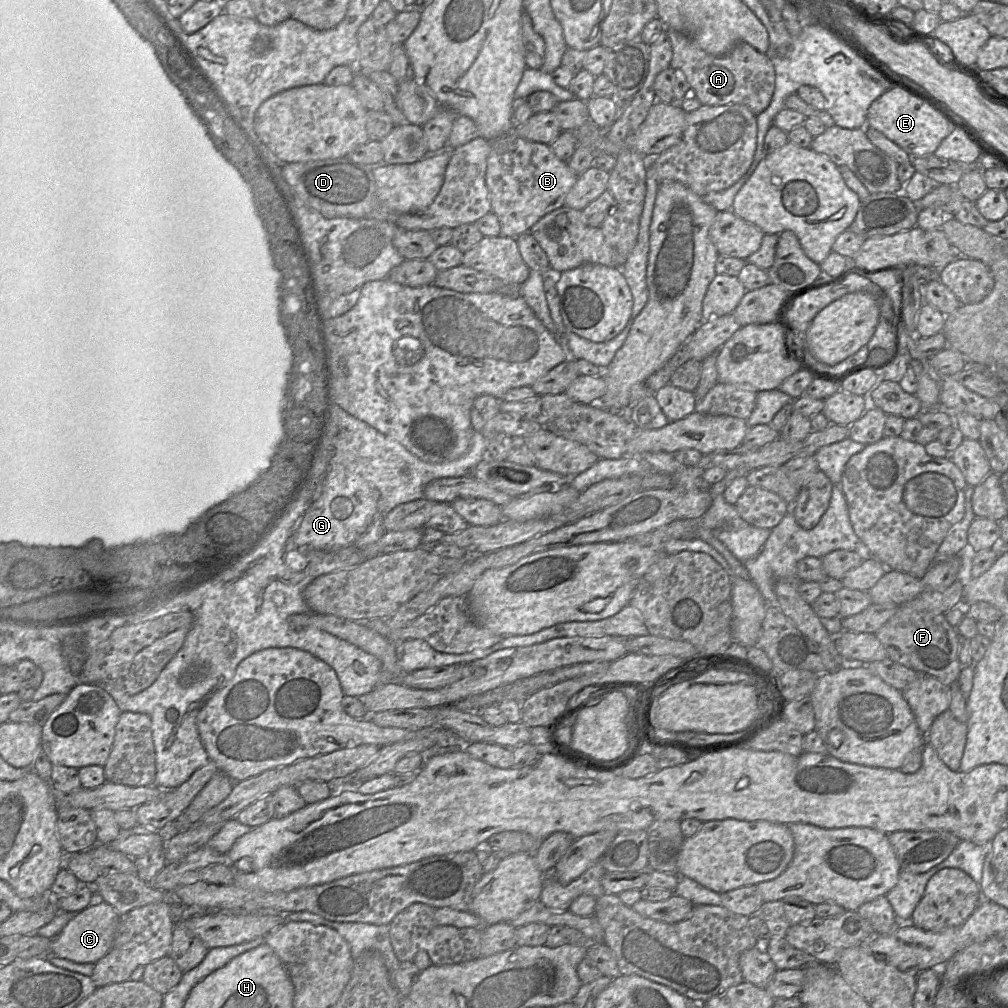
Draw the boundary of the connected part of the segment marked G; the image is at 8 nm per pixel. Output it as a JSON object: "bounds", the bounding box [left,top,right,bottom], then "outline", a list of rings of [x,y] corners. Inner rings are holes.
{"bounds":[102,159,659,790],"outline":[[[646,159],[646,169],[647,169],[647,174],[646,174],[646,186],[647,186],[647,191],[646,191],[646,196],[645,196],[645,201],[644,201],[644,207],[643,207],[643,211],[642,211],[642,215],[641,215],[641,218],[640,218],[640,225],[639,225],[639,235],[638,235],[638,239],[637,239],[637,244],[636,244],[636,246],[635,246],[635,247],[634,247],[634,249],[633,249],[633,251],[632,251],[632,252],[631,252],[631,254],[630,254],[630,255],[629,255],[629,256],[628,256],[628,258],[627,258],[627,261],[626,261],[626,262],[625,262],[625,264],[624,264],[624,265],[623,265],[623,267],[621,267],[621,271],[622,271],[622,273],[623,273],[623,275],[624,275],[624,277],[625,277],[625,279],[626,279],[626,281],[627,281],[627,283],[628,283],[628,285],[629,285],[629,287],[630,287],[630,290],[631,290],[631,292],[632,292],[632,295],[633,295],[633,309],[632,309],[632,314],[631,314],[631,317],[630,317],[630,319],[629,319],[629,321],[628,321],[628,323],[627,323],[627,325],[626,325],[626,326],[625,326],[625,328],[624,328],[624,329],[623,329],[623,330],[622,330],[622,331],[621,331],[621,332],[620,332],[620,333],[619,333],[619,334],[618,334],[618,335],[617,335],[617,336],[616,336],[616,337],[614,337],[614,338],[613,338],[613,339],[611,339],[611,340],[609,340],[609,341],[606,341],[606,342],[592,342],[592,341],[589,341],[589,340],[587,340],[587,339],[584,339],[584,338],[582,338],[582,337],[580,337],[580,336],[578,336],[578,335],[577,335],[577,334],[575,334],[575,333],[573,333],[573,332],[570,332],[570,331],[568,331],[568,330],[566,330],[566,341],[567,341],[567,344],[568,344],[568,350],[565,350],[565,349],[563,349],[563,348],[562,348],[562,347],[561,347],[561,345],[560,345],[560,344],[559,344],[559,342],[558,342],[558,340],[557,340],[557,339],[556,339],[556,338],[555,338],[555,336],[554,336],[554,335],[553,335],[553,333],[551,333],[551,332],[550,332],[550,331],[549,331],[549,330],[548,330],[548,329],[547,329],[547,328],[546,328],[546,327],[545,327],[545,326],[544,326],[544,325],[543,325],[543,324],[542,324],[542,323],[541,323],[541,321],[540,321],[540,320],[539,320],[539,319],[538,319],[538,318],[537,318],[537,316],[536,316],[536,315],[535,315],[535,313],[534,313],[534,312],[533,312],[533,310],[532,310],[532,309],[531,309],[531,307],[530,307],[530,306],[529,306],[529,305],[528,305],[528,304],[527,304],[527,302],[526,302],[526,301],[525,301],[525,299],[524,299],[524,298],[523,298],[523,297],[522,297],[522,296],[520,296],[520,297],[518,297],[518,298],[511,298],[511,297],[508,297],[508,296],[505,296],[505,295],[501,295],[501,294],[497,294],[497,293],[460,293],[460,292],[456,292],[456,291],[453,291],[453,290],[449,290],[449,289],[445,289],[445,288],[439,288],[439,287],[437,287],[437,286],[435,286],[435,285],[433,285],[433,284],[430,284],[430,285],[424,285],[424,286],[420,286],[420,287],[409,287],[409,286],[405,286],[405,285],[401,285],[401,284],[399,284],[399,283],[395,283],[395,282],[393,282],[393,281],[391,281],[391,280],[390,280],[390,279],[387,279],[387,278],[385,278],[385,279],[383,279],[383,280],[376,280],[376,281],[370,281],[370,282],[367,282],[367,283],[365,283],[365,284],[364,284],[364,285],[363,285],[363,287],[362,287],[362,289],[361,289],[361,293],[360,293],[360,297],[359,297],[359,299],[358,299],[358,301],[357,301],[357,303],[356,303],[356,304],[355,304],[355,306],[354,306],[354,307],[352,307],[352,308],[351,308],[351,309],[350,309],[350,310],[349,310],[349,311],[348,311],[348,312],[346,312],[346,313],[345,313],[345,314],[343,314],[343,315],[341,315],[341,316],[338,316],[338,317],[335,317],[335,318],[332,318],[332,319],[329,319],[329,320],[324,320],[324,321],[323,321],[323,322],[322,322],[322,335],[323,335],[323,340],[324,340],[324,344],[325,344],[325,349],[326,349],[326,356],[327,356],[327,369],[328,369],[328,376],[329,376],[329,405],[328,405],[328,407],[327,407],[327,413],[326,413],[326,422],[325,422],[325,426],[324,426],[324,430],[323,430],[323,434],[322,434],[322,437],[321,437],[321,440],[320,440],[320,443],[319,443],[319,445],[318,445],[318,447],[317,447],[317,450],[316,450],[316,452],[315,452],[315,455],[314,455],[314,458],[313,458],[313,463],[312,463],[312,466],[311,466],[311,469],[310,469],[310,471],[309,471],[309,474],[308,474],[308,477],[307,477],[307,480],[306,480],[306,482],[305,482],[305,485],[304,485],[304,487],[303,487],[303,489],[302,489],[302,490],[301,490],[301,492],[300,492],[300,494],[299,494],[299,496],[298,496],[298,497],[297,497],[297,499],[296,499],[296,500],[295,500],[295,501],[294,501],[294,502],[293,502],[293,503],[292,503],[292,504],[291,504],[291,505],[290,505],[290,506],[289,506],[289,507],[288,507],[288,508],[287,508],[287,509],[286,509],[286,511],[285,511],[285,512],[284,512],[284,514],[283,514],[283,515],[282,515],[282,517],[281,517],[281,518],[280,518],[280,519],[279,519],[279,521],[278,521],[278,522],[277,522],[277,524],[276,524],[276,525],[275,525],[275,527],[274,527],[274,528],[273,528],[273,529],[272,529],[272,530],[269,530],[269,531],[271,531],[271,532],[270,532],[270,533],[269,533],[269,534],[268,534],[268,535],[267,535],[267,536],[266,536],[266,537],[265,537],[265,538],[264,538],[264,539],[263,539],[263,541],[262,541],[262,542],[261,542],[261,543],[260,543],[260,545],[259,545],[259,546],[258,546],[258,547],[257,547],[257,548],[256,548],[256,549],[255,549],[255,550],[254,550],[254,551],[252,551],[252,552],[251,552],[251,553],[249,553],[249,554],[248,554],[248,555],[246,555],[246,556],[245,556],[245,557],[243,557],[243,558],[241,558],[241,559],[240,559],[240,560],[239,560],[239,561],[238,561],[238,562],[236,562],[236,563],[235,563],[235,564],[234,564],[234,565],[233,565],[233,566],[232,566],[232,567],[230,567],[230,568],[229,568],[229,569],[227,569],[227,570],[226,570],[226,571],[224,571],[224,572],[223,572],[223,573],[221,573],[221,574],[220,574],[220,575],[219,575],[219,576],[217,576],[217,577],[216,577],[216,578],[214,578],[214,579],[213,579],[213,580],[211,580],[211,581],[209,581],[209,582],[207,582],[207,583],[205,583],[205,584],[203,584],[203,585],[201,585],[201,586],[200,586],[200,587],[198,587],[198,588],[195,588],[195,585],[194,585],[194,584],[192,584],[192,583],[191,583],[191,584],[190,584],[190,585],[187,585],[187,586],[185,586],[185,588],[182,588],[182,589],[181,589],[181,590],[180,590],[180,591],[179,591],[179,592],[180,592],[180,594],[185,594],[185,595],[182,595],[182,596],[179,596],[179,597],[178,597],[178,598],[176,598],[176,599],[175,599],[175,600],[174,600],[174,602],[173,602],[173,603],[172,603],[172,610],[171,610],[171,611],[170,611],[170,612],[168,612],[168,613],[166,613],[166,614],[164,614],[164,616],[165,616],[165,615],[167,615],[167,614],[170,614],[170,613],[177,613],[177,612],[183,612],[183,611],[188,611],[188,612],[190,612],[190,613],[191,613],[191,614],[192,614],[192,615],[193,615],[193,616],[194,616],[194,623],[193,623],[193,626],[192,626],[192,628],[191,628],[191,630],[190,630],[190,631],[189,631],[189,632],[188,632],[188,634],[187,634],[187,636],[186,636],[186,638],[185,638],[185,641],[184,641],[184,643],[183,643],[183,645],[182,645],[182,647],[181,647],[181,649],[180,649],[180,650],[179,650],[179,651],[178,651],[178,652],[177,652],[177,654],[176,654],[176,655],[175,655],[175,656],[174,656],[174,657],[173,657],[173,658],[172,658],[172,659],[171,659],[171,660],[170,660],[170,661],[169,661],[169,662],[168,662],[168,664],[167,664],[167,665],[166,665],[166,666],[165,666],[165,668],[164,668],[164,669],[163,669],[163,670],[162,670],[162,672],[161,672],[161,673],[160,673],[160,675],[159,675],[159,677],[158,677],[158,678],[157,678],[157,680],[156,680],[156,681],[155,681],[155,682],[154,682],[154,683],[153,683],[153,684],[152,684],[152,685],[151,685],[151,686],[150,686],[150,687],[148,687],[148,688],[147,688],[147,689],[145,689],[145,690],[143,690],[143,691],[142,691],[142,692],[140,692],[140,693],[138,693],[138,694],[135,694],[135,695],[128,695],[128,694],[126,694],[126,693],[124,693],[124,692],[122,692],[122,691],[120,691],[120,690],[116,690],[116,689],[113,689],[113,688],[111,688],[111,687],[109,687],[109,686],[107,686],[107,685],[102,685],[102,689],[104,689],[104,690],[105,690],[105,691],[106,691],[106,692],[107,692],[107,693],[109,693],[109,695],[110,695],[110,696],[111,696],[111,697],[112,697],[112,698],[113,698],[113,699],[114,699],[114,701],[115,701],[115,702],[116,702],[116,704],[117,704],[117,706],[118,706],[118,708],[119,708],[119,709],[120,709],[120,710],[121,710],[121,711],[122,711],[122,712],[134,712],[134,713],[143,713],[143,714],[147,714],[147,715],[149,715],[149,716],[150,716],[150,718],[151,718],[151,725],[152,725],[152,738],[153,738],[153,742],[154,742],[154,747],[155,747],[155,763],[156,763],[156,779],[155,779],[155,785],[156,785],[156,786],[158,786],[158,787],[159,787],[159,788],[161,788],[161,789],[162,789],[162,790],[171,790],[171,789],[175,789],[175,788],[177,788],[177,787],[178,787],[178,786],[180,786],[180,785],[182,785],[182,784],[183,784],[183,783],[184,783],[184,782],[186,782],[186,781],[187,781],[187,780],[188,780],[188,779],[189,779],[189,778],[190,778],[190,777],[191,777],[191,775],[192,775],[192,774],[193,774],[193,773],[194,773],[194,772],[195,772],[195,771],[196,771],[196,770],[198,770],[198,769],[200,769],[200,768],[201,768],[201,767],[203,767],[203,766],[205,766],[205,765],[206,765],[206,764],[207,764],[207,763],[209,763],[209,762],[210,762],[210,758],[209,758],[209,755],[208,755],[208,753],[207,753],[207,752],[206,752],[206,750],[205,750],[205,748],[204,748],[204,745],[203,745],[203,743],[202,743],[202,741],[201,741],[201,738],[200,738],[200,735],[199,735],[199,732],[198,732],[198,728],[197,728],[197,715],[198,715],[198,713],[199,713],[199,711],[200,711],[200,710],[201,710],[201,709],[202,709],[202,707],[203,707],[203,706],[204,706],[204,705],[205,705],[205,704],[206,704],[206,703],[207,703],[207,702],[208,702],[208,701],[209,701],[209,699],[210,699],[210,698],[211,698],[211,697],[212,697],[212,696],[213,696],[213,695],[214,695],[214,694],[215,694],[215,693],[217,693],[217,692],[218,692],[218,691],[220,691],[220,690],[221,690],[221,689],[223,689],[223,688],[224,688],[224,687],[225,687],[225,686],[226,686],[226,685],[227,685],[227,684],[228,684],[228,683],[229,683],[229,681],[230,681],[230,680],[231,680],[231,679],[232,679],[232,678],[233,678],[233,676],[234,676],[234,674],[235,674],[235,671],[236,671],[236,669],[237,669],[237,667],[238,667],[238,665],[239,665],[239,664],[240,664],[240,663],[241,663],[241,662],[242,662],[242,661],[243,661],[243,660],[244,660],[244,659],[246,659],[246,658],[247,658],[247,657],[249,657],[249,656],[251,656],[251,655],[252,655],[252,654],[254,654],[254,653],[256,653],[256,652],[259,652],[259,651],[261,651],[261,650],[265,650],[265,649],[268,649],[268,648],[295,648],[295,649],[298,649],[298,650],[302,650],[302,651],[305,651],[305,652],[308,652],[308,653],[310,653],[310,654],[311,654],[311,655],[313,655],[313,656],[314,656],[314,657],[316,657],[316,658],[318,658],[318,659],[320,659],[320,660],[322,660],[322,661],[323,661],[323,662],[325,662],[325,663],[326,663],[326,664],[328,664],[328,665],[329,665],[329,666],[330,666],[330,667],[331,667],[331,668],[332,668],[332,669],[333,669],[333,670],[334,670],[334,671],[335,671],[335,673],[336,673],[336,675],[337,675],[337,678],[338,678],[338,680],[339,680],[339,682],[340,682],[340,686],[341,686],[341,689],[342,689],[342,691],[343,691],[343,694],[344,694],[344,695],[345,695],[345,696],[352,696],[352,697],[360,697],[360,696],[362,696],[362,695],[364,695],[364,694],[367,694],[367,693],[369,693],[369,692],[371,692],[371,691],[373,691],[373,690],[374,690],[374,689],[375,689],[375,688],[376,688],[376,687],[378,687],[378,686],[381,686],[381,673],[380,673],[380,670],[381,670],[381,667],[379,667],[379,659],[378,659],[378,658],[376,658],[376,657],[375,657],[375,656],[374,656],[374,655],[372,655],[372,654],[370,654],[370,653],[367,653],[367,652],[365,652],[365,651],[364,651],[364,650],[362,650],[362,649],[360,649],[360,648],[359,648],[359,647],[357,647],[357,646],[355,646],[355,645],[353,645],[353,644],[351,644],[351,643],[349,643],[349,642],[347,642],[347,641],[345,641],[345,640],[342,640],[342,639],[340,639],[340,638],[338,638],[338,637],[336,637],[336,636],[333,636],[333,635],[331,635],[331,634],[329,634],[329,633],[327,633],[327,632],[324,632],[324,631],[322,631],[322,630],[319,630],[319,629],[316,629],[316,628],[310,628],[310,629],[307,629],[307,630],[304,630],[304,631],[295,631],[295,630],[293,630],[293,629],[292,629],[292,628],[291,628],[291,627],[290,627],[290,625],[289,625],[289,622],[288,622],[288,619],[289,619],[289,617],[290,617],[290,616],[291,616],[291,615],[294,615],[294,614],[305,614],[305,613],[308,613],[308,612],[310,612],[310,610],[309,610],[309,608],[308,608],[308,606],[307,606],[307,604],[306,604],[306,602],[305,602],[305,600],[304,600],[304,598],[303,598],[303,592],[304,592],[304,590],[305,590],[305,588],[306,588],[306,587],[307,587],[307,586],[308,586],[308,585],[309,585],[309,584],[310,584],[310,583],[311,583],[311,582],[312,582],[312,581],[313,581],[313,580],[314,580],[314,579],[316,579],[316,578],[317,578],[317,577],[319,577],[319,576],[321,576],[321,575],[325,575],[325,574],[329,574],[329,573],[332,573],[332,572],[334,572],[334,571],[339,571],[339,570],[346,570],[346,569],[351,569],[351,568],[354,568],[354,567],[356,567],[356,566],[358,566],[358,565],[359,565],[359,564],[361,564],[361,563],[362,563],[362,562],[364,562],[364,561],[365,561],[365,560],[366,560],[366,559],[367,559],[367,558],[366,558],[366,557],[365,557],[365,556],[364,556],[364,554],[363,554],[363,551],[362,551],[362,550],[363,550],[363,548],[364,548],[364,547],[366,547],[366,546],[367,546],[367,545],[369,545],[369,544],[372,544],[372,543],[375,543],[375,542],[377,542],[377,541],[378,541],[378,540],[379,540],[379,539],[380,539],[380,538],[381,538],[381,537],[382,537],[382,536],[383,536],[383,535],[384,535],[384,534],[385,534],[385,533],[386,533],[386,531],[385,531],[385,529],[384,529],[384,526],[383,526],[383,520],[384,520],[384,518],[385,518],[385,516],[386,516],[386,515],[387,515],[387,514],[388,514],[388,513],[389,513],[389,512],[390,512],[390,511],[391,511],[391,510],[392,510],[392,509],[394,509],[394,508],[395,508],[395,507],[396,507],[396,506],[398,506],[398,505],[401,505],[401,504],[404,504],[404,503],[408,503],[408,502],[412,502],[412,501],[414,501],[414,500],[419,500],[419,499],[421,499],[421,498],[423,498],[423,491],[424,491],[424,488],[425,488],[425,486],[426,486],[426,485],[427,485],[427,484],[428,484],[428,483],[429,483],[429,482],[431,482],[431,481],[433,481],[433,480],[436,480],[436,479],[441,479],[441,478],[457,478],[457,477],[463,477],[463,476],[467,476],[467,475],[471,475],[471,472],[472,472],[472,470],[473,470],[473,469],[474,469],[474,468],[475,468],[475,466],[476,466],[476,465],[477,465],[477,464],[478,464],[478,463],[479,463],[479,462],[480,462],[480,461],[481,461],[481,460],[482,460],[482,459],[483,459],[483,458],[485,458],[485,457],[486,457],[486,456],[487,456],[487,447],[486,447],[486,439],[485,439],[485,438],[484,438],[484,436],[483,436],[483,435],[482,435],[482,434],[481,434],[481,433],[479,433],[479,432],[478,432],[478,431],[476,431],[476,430],[474,430],[474,429],[473,429],[473,427],[472,427],[472,424],[471,424],[471,417],[470,417],[470,411],[471,411],[471,407],[472,407],[472,403],[473,403],[473,401],[474,401],[474,399],[475,399],[475,398],[476,398],[476,397],[477,397],[477,396],[480,396],[480,395],[485,395],[485,394],[487,394],[487,395],[491,395],[491,396],[494,396],[494,397],[495,397],[495,398],[497,398],[497,399],[499,399],[499,400],[503,400],[503,396],[504,396],[504,395],[505,395],[505,394],[506,394],[506,392],[507,392],[507,391],[508,391],[508,390],[509,390],[509,389],[511,389],[511,388],[516,388],[516,387],[522,387],[522,386],[528,386],[528,387],[531,387],[531,386],[532,386],[532,385],[533,385],[533,384],[534,384],[534,383],[535,383],[535,382],[536,382],[536,381],[537,381],[537,380],[538,380],[538,379],[539,379],[539,378],[541,378],[541,377],[542,377],[542,376],[544,376],[544,375],[545,375],[545,374],[547,374],[547,373],[548,373],[548,372],[549,372],[549,371],[550,371],[550,370],[551,370],[551,369],[553,369],[553,368],[554,368],[554,367],[556,367],[556,366],[557,366],[557,365],[559,365],[559,364],[561,364],[561,363],[563,363],[563,362],[565,362],[565,361],[566,361],[566,360],[568,360],[568,359],[569,359],[569,358],[574,358],[574,359],[575,359],[575,360],[578,360],[578,359],[584,359],[584,360],[586,360],[586,361],[588,361],[588,362],[590,362],[590,363],[592,363],[592,364],[594,364],[594,365],[596,365],[596,366],[598,366],[598,367],[599,367],[599,368],[601,368],[601,369],[602,369],[602,370],[605,370],[605,369],[606,369],[606,368],[607,368],[607,367],[608,367],[608,366],[609,366],[609,364],[610,364],[610,363],[611,363],[611,362],[612,362],[612,360],[613,360],[613,359],[614,359],[614,356],[615,356],[615,354],[616,354],[616,352],[617,352],[617,351],[618,351],[618,350],[619,350],[619,349],[620,349],[620,348],[621,348],[621,347],[622,347],[622,346],[623,346],[623,344],[624,344],[624,342],[625,342],[625,340],[626,340],[626,338],[627,338],[627,336],[628,336],[628,334],[629,334],[629,332],[630,332],[630,330],[631,330],[631,327],[632,327],[632,324],[633,324],[633,322],[634,322],[634,320],[635,320],[635,318],[636,318],[636,317],[637,317],[637,316],[638,316],[638,315],[639,315],[639,313],[640,313],[640,312],[641,312],[641,311],[642,311],[642,310],[643,310],[643,308],[644,308],[644,307],[645,307],[645,305],[646,305],[646,304],[647,304],[647,302],[648,302],[648,298],[649,298],[649,290],[648,290],[648,287],[647,287],[647,282],[646,282],[646,273],[647,273],[647,264],[648,264],[648,257],[649,257],[649,252],[650,252],[650,224],[651,224],[651,220],[652,220],[652,215],[653,215],[653,208],[654,208],[654,204],[655,204],[655,199],[656,199],[656,195],[657,195],[657,191],[658,191],[658,188],[659,188],[659,183],[658,183],[658,181],[657,181],[657,180],[656,180],[656,179],[655,179],[655,173],[654,173],[654,170],[653,170],[653,167],[651,167],[651,166],[650,166],[650,161],[651,161],[651,159]],[[366,530],[367,530],[367,531],[369,531],[369,543],[368,543],[368,544],[366,544],[366,545],[365,545],[365,546],[363,546],[363,547],[361,547],[361,548],[357,548],[357,547],[356,547],[356,546],[355,546],[355,541],[356,541],[356,540],[357,540],[357,538],[358,538],[358,537],[359,537],[359,536],[360,536],[360,535],[361,535],[361,534],[362,534],[362,533],[363,533],[363,532],[365,532],[365,531],[366,531]]]}

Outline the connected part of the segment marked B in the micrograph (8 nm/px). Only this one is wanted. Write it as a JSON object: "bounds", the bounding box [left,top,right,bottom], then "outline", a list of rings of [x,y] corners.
{"bounds":[485,131,578,238],"outline":[[[514,131],[492,140],[491,151],[487,158],[485,181],[489,191],[491,211],[500,222],[500,236],[516,238],[527,233],[546,214],[564,206],[565,199],[578,176],[565,161],[554,154],[548,144],[523,139],[514,134]]]}

